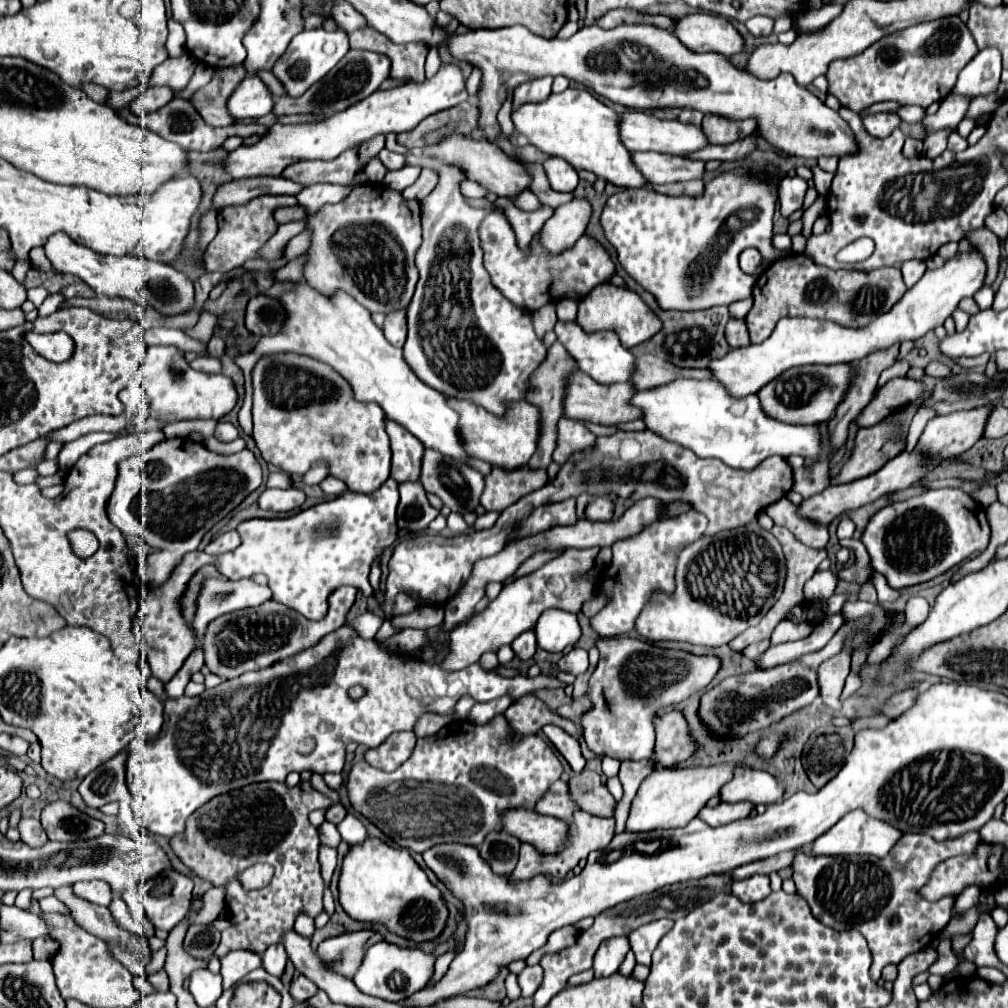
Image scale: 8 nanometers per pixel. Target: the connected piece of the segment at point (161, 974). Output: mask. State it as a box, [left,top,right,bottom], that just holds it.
[147,969,169,991]

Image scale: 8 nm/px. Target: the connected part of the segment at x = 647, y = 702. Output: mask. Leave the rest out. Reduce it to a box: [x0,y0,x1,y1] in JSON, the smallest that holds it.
[581,637,721,761]

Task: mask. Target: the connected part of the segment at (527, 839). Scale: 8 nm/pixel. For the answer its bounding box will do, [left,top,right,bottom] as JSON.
[501,807,567,853]

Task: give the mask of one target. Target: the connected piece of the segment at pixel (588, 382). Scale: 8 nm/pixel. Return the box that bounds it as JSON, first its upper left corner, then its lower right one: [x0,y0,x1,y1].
[563,369,641,425]

